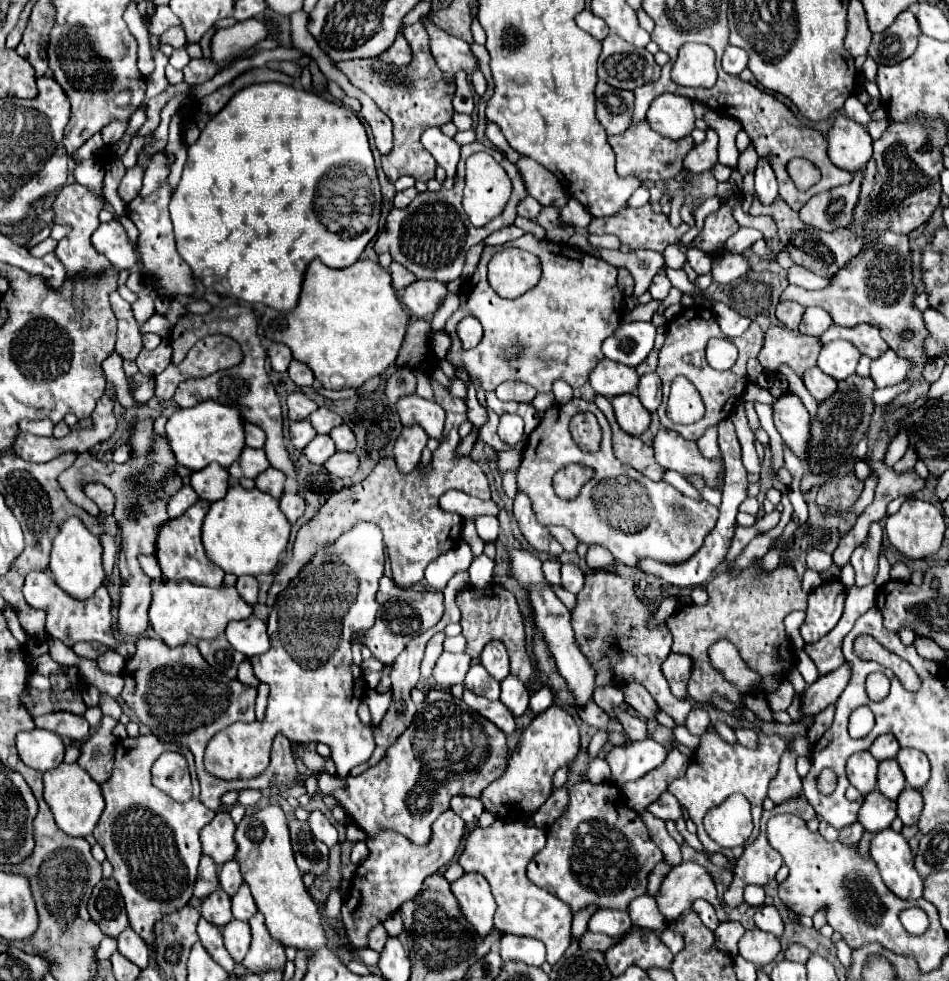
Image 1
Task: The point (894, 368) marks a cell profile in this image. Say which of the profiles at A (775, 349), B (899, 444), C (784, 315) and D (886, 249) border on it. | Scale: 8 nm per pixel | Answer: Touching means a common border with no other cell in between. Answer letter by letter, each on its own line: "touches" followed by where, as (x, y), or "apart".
A: apart
B: apart
C: apart
D: touches (902, 358)

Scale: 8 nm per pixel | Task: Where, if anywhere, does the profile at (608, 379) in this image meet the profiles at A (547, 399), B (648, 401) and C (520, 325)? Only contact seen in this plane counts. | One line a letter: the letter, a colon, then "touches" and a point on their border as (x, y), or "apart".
A: apart
B: touches (637, 385)
C: touches (594, 368)

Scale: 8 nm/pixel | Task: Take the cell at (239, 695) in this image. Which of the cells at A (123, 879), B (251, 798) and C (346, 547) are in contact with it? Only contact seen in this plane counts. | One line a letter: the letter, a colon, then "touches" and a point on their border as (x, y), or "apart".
A: touches (206, 806)
B: touches (250, 788)
C: touches (240, 778)

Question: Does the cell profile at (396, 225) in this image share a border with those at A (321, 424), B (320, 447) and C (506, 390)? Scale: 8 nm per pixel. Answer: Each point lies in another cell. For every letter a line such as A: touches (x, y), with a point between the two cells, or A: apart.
A: apart
B: apart
C: apart

